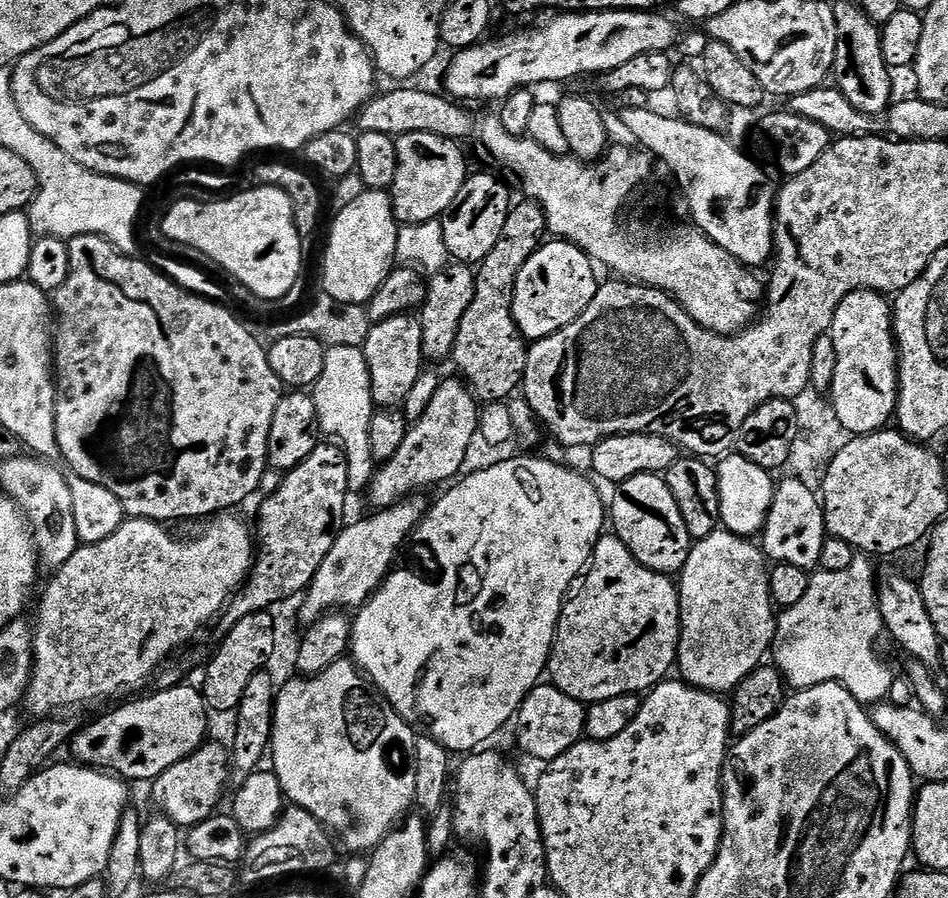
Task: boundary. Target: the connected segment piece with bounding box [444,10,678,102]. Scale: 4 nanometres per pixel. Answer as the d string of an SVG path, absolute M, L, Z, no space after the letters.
M613 10L610 12L570 12L556 14L549 24L541 28L532 28L529 32L512 32L501 40L485 39L473 48L461 48L455 53L452 65L444 76L444 84L449 97L457 101L464 100L496 100L503 102L509 95L520 89L531 89L532 84L560 84L563 80L572 80L583 72L603 74L623 66L626 62L634 62L638 54L651 52L671 53L678 44L675 19L667 20L656 10Z

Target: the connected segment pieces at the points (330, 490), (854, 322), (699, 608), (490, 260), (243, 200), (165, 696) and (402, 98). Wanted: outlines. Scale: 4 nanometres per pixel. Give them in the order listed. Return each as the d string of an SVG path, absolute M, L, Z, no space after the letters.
M322 442L314 450L314 454L310 454L310 458L306 458L306 462L302 462L294 470L290 470L281 480L280 485L269 494L264 500L264 505L260 508L260 525L255 525L254 536L258 541L258 547L254 552L254 559L252 561L252 571L248 573L248 579L240 585L238 591L233 595L232 599L226 605L226 611L219 617L218 624L221 624L221 629L227 630L234 627L242 618L246 618L255 612L267 612L275 609L277 606L283 605L283 600L288 600L291 596L299 597L304 589L312 585L314 574L318 574L318 566L322 566L322 558L326 558L326 554L330 554L330 546L334 546L334 542L338 538L341 528L345 527L346 519L344 520L344 511L348 508L348 498L350 498L350 491L348 489L347 476L347 454L340 444L336 442Z
M851 292L846 298L842 298L842 302L838 306L838 310L834 314L834 322L832 323L831 338L834 342L834 350L838 358L838 366L834 366L834 382L830 389L830 407L836 412L838 422L852 432L853 436L868 436L872 432L879 432L889 427L890 421L896 414L896 399L900 393L900 369L898 367L898 357L896 354L896 333L892 330L892 304L887 295L879 292Z
M718 530L695 541L686 558L686 566L678 573L680 590L680 645L676 664L684 683L707 692L728 694L752 671L765 663L776 633L777 609L771 596L770 564L761 545L751 539Z
M513 203L506 226L502 226L502 238L498 238L494 250L490 250L475 269L474 302L470 302L470 310L462 314L462 326L458 326L458 338L450 357L451 363L456 363L457 370L461 372L457 373L480 402L507 401L515 393L512 391L515 388L517 391L524 383L529 345L515 324L512 299L519 271L545 242L548 223L539 204L523 203Z
M248 186L245 192L238 192L207 202L177 199L177 204L170 205L164 216L164 236L172 240L173 245L194 246L194 250L202 250L202 254L214 258L218 266L222 266L237 284L250 290L257 300L280 300L299 282L300 271L306 260L306 253L298 238L298 226L294 226L294 210L290 206L290 198L286 198L282 190L263 186Z
M181 682L174 688L160 688L153 696L132 700L113 712L79 729L70 741L77 761L90 768L107 770L125 781L157 780L170 766L182 762L205 743L210 709L199 687L187 688Z
M402 86L400 90L392 90L386 94L379 93L368 100L363 105L356 116L357 129L360 132L382 133L393 138L405 136L408 133L430 133L438 134L439 137L445 137L447 140L463 141L462 138L468 138L475 135L478 128L478 120L475 120L473 114L464 110L461 105L458 105L453 99L445 95L438 96L424 90L414 90L408 88L412 86Z

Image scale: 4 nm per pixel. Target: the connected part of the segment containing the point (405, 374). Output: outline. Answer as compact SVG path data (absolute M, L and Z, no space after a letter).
M401 313L390 319L373 323L363 346L368 364L372 401L377 407L392 410L399 407L410 394L424 364L424 347L419 319L412 314Z

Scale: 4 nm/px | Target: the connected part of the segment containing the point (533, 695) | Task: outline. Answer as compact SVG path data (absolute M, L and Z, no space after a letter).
M541 682L530 690L530 694L522 702L519 712L514 717L516 740L520 748L528 756L536 760L551 762L558 759L566 750L585 739L586 708L570 694L562 694L551 682Z

